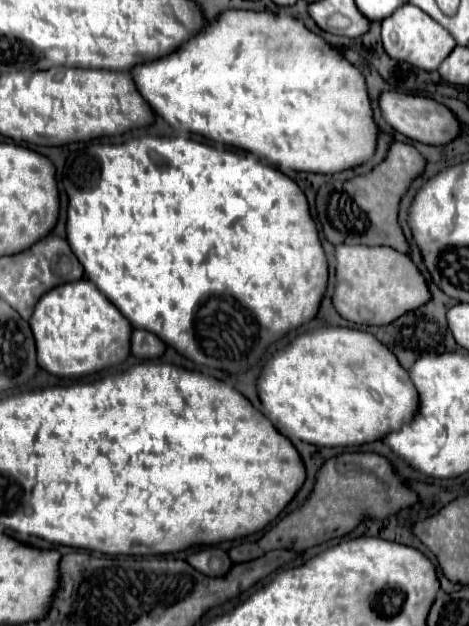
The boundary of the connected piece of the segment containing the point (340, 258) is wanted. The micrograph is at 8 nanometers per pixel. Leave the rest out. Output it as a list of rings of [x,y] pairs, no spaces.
[[[337,245],[335,247],[335,291],[333,307],[337,313],[359,325],[391,323],[405,311],[413,311],[425,299],[429,299],[427,283],[417,267],[405,253],[391,247],[367,247],[367,245]]]

